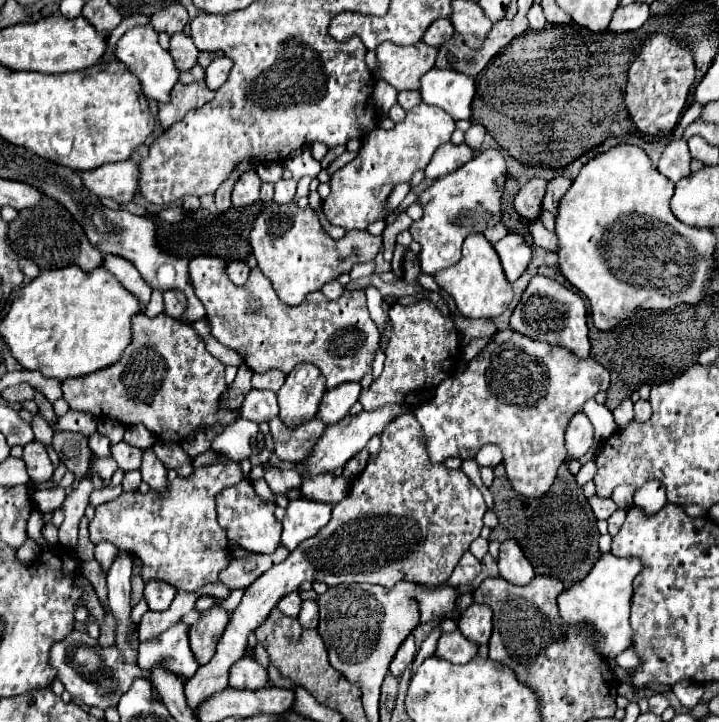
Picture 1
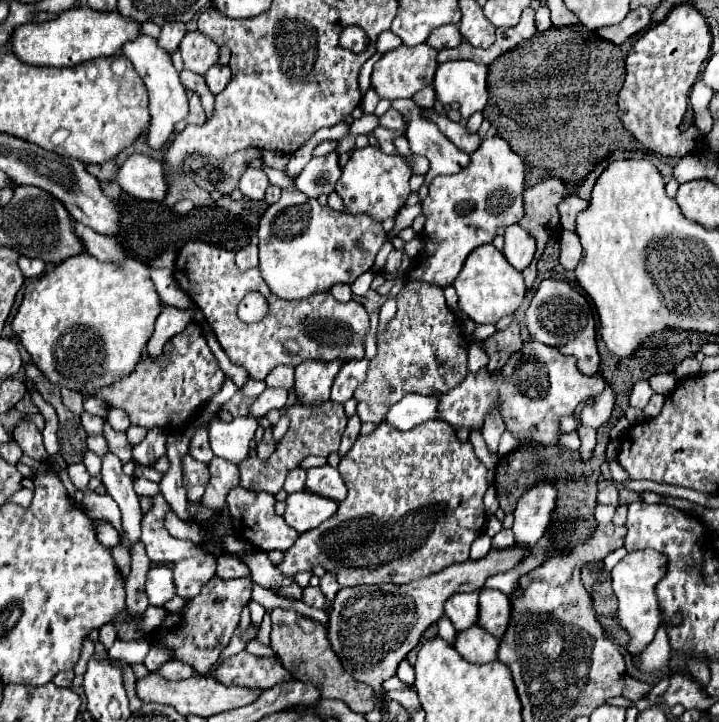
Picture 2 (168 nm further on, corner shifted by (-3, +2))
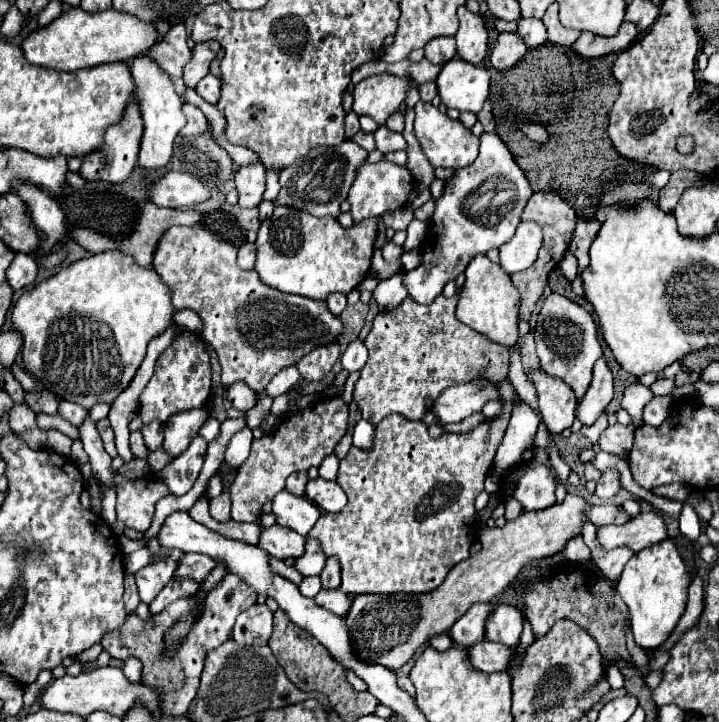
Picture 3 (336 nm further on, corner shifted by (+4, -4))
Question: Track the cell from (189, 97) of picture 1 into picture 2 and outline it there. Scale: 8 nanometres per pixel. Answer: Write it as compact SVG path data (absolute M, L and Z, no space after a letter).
M188 91L188 101L190 101L190 113L184 121L176 123L176 131L180 133L186 125L202 125L206 121L206 115L204 115L204 109L200 105L200 97L194 93L194 91Z

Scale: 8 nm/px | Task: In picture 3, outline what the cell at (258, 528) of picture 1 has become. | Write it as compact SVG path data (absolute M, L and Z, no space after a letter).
M261 519L255 521L261 527L261 539L259 539L259 547L265 549L271 557L277 559L285 559L285 557L301 557L305 551L305 537L297 535L291 529L285 529L281 525L273 525L273 527L263 527Z

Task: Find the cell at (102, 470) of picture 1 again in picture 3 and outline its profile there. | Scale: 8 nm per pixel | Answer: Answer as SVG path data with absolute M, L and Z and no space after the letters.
M37 413L37 425L41 429L57 429L61 433L65 433L67 437L71 437L73 441L79 439L79 429L73 427L69 421L65 421L61 415L45 415L45 413Z

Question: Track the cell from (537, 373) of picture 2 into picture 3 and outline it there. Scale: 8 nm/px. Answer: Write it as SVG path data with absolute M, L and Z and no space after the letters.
M543 369L527 371L527 379L535 385L539 413L551 433L561 433L571 427L575 421L577 397L565 381L559 377L547 375Z

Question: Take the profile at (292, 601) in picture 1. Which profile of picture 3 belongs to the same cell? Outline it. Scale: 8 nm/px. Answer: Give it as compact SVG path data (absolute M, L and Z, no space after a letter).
M321 589L321 591L313 597L313 601L315 601L319 607L323 607L323 609L335 613L335 615L341 615L341 617L345 615L345 611L349 611L349 595L345 595L341 589L335 589L335 591Z

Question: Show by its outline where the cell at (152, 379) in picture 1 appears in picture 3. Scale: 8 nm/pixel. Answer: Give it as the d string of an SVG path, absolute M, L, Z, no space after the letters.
M179 331L171 347L167 347L161 353L151 381L141 391L137 415L141 417L143 425L151 421L165 423L175 413L203 407L209 393L211 393L211 367L209 367L209 355L203 347L203 341L199 339L199 335L193 335L189 331Z

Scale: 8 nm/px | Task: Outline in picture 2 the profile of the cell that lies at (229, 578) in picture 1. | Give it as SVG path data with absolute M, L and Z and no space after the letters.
M218 555L216 557L216 577L222 577L222 579L234 579L234 577L248 577L248 567L238 561L238 559L232 559L228 555Z

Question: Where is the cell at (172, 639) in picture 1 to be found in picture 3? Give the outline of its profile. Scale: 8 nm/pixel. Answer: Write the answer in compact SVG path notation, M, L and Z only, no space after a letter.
M129 657L125 661L123 673L125 673L125 677L129 681L141 681L141 677L143 677L143 665L141 665L141 661L137 657Z

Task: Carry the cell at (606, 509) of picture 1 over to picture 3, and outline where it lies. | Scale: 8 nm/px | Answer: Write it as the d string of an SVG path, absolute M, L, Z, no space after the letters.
M605 471L597 483L597 489L595 489L595 495L603 501L609 501L619 489L619 477L615 471Z

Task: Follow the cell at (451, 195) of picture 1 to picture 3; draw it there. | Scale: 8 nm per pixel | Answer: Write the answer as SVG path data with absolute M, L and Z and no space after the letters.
M483 133L479 139L481 139L479 157L475 159L475 163L461 169L461 171L455 171L453 177L445 181L443 195L439 199L435 199L435 211L433 211L433 217L429 221L431 237L421 247L421 265L417 269L401 273L405 289L409 291L409 295L417 303L427 305L437 295L441 295L443 287L449 281L453 281L457 275L461 275L465 271L467 263L477 253L487 253L489 249L501 247L505 241L509 241L513 237L517 225L521 223L521 213L523 213L527 199L533 195L533 189L531 189L527 177L523 175L523 171L515 163L515 159L513 159L511 151L505 147L505 143L495 133Z

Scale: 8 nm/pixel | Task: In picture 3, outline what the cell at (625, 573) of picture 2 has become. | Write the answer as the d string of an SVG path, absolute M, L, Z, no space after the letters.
M671 539L647 547L631 557L631 561L625 565L619 577L617 593L629 609L631 629L635 635L635 643L639 647L657 649L667 639L667 635L675 629L679 617L685 611L689 581L691 581L689 567L683 563Z

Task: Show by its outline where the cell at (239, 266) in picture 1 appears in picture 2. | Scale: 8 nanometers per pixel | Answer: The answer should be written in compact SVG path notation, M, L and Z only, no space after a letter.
M246 245L244 249L240 249L236 253L236 265L238 269L250 269L250 267L258 267L258 247L256 245Z

